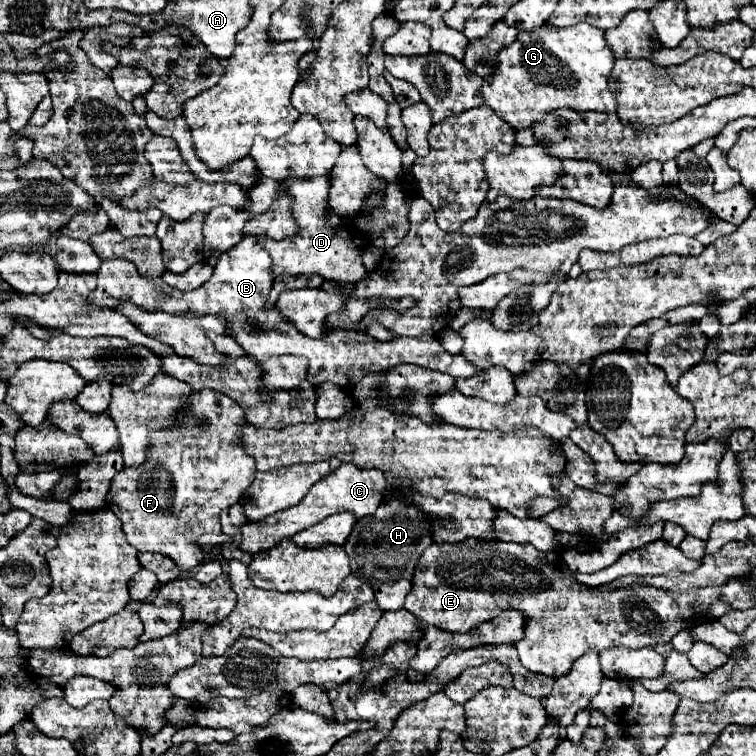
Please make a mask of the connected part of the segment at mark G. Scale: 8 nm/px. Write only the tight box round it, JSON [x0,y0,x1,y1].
[481,24,617,130]

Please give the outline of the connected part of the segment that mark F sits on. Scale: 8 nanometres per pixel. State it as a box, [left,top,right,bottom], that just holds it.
[107,392,255,572]

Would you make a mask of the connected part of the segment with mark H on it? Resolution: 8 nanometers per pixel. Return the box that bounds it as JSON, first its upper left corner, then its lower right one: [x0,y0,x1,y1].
[343,500,431,612]

